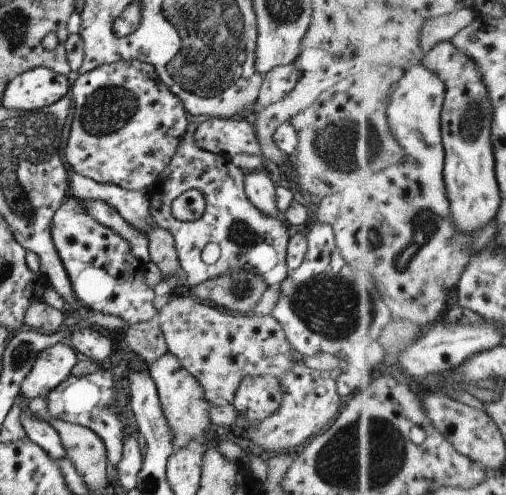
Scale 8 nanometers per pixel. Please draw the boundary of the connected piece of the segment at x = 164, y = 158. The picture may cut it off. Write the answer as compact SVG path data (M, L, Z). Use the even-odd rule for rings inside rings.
M132 59L130 61L117 61L110 65L104 64L100 67L96 67L88 73L74 75L71 79L72 97L74 99L74 116L71 124L70 137L66 141L64 155L66 155L66 161L68 161L70 167L74 169L76 173L89 177L94 181L102 184L114 184L128 190L143 190L146 191L148 185L156 183L159 175L168 167L173 155L177 153L177 147L180 145L180 139L184 137L186 129L191 117L188 115L184 105L180 101L179 97L176 97L166 84L158 77L156 70L152 65L144 63L144 61L138 61L138 59Z

